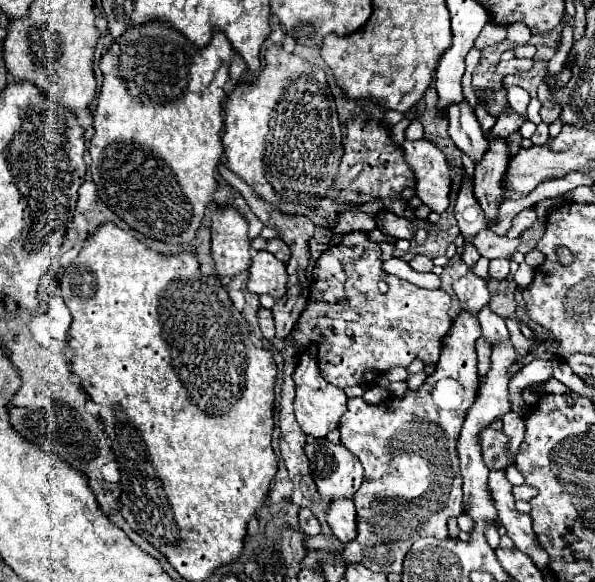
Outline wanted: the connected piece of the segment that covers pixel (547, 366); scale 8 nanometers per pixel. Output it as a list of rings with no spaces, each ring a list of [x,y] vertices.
[[[533,359],[529,365],[525,365],[521,371],[517,371],[511,379],[511,403],[513,403],[513,409],[523,415],[527,409],[525,409],[525,403],[523,399],[519,397],[519,391],[527,385],[533,385],[533,383],[541,383],[541,381],[547,381],[553,377],[553,363],[551,359]]]

